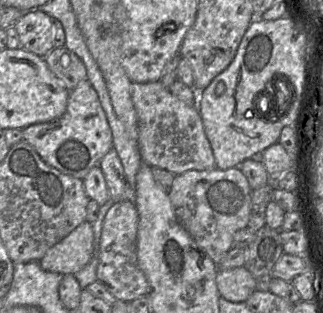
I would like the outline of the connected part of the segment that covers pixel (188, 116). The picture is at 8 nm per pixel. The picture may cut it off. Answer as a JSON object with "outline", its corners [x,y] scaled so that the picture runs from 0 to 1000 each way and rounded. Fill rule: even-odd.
{"outline":[[[502,262],[409,265],[409,319],[427,380],[427,460],[440,514],[467,534],[492,534],[557,559],[576,546],[656,543],[669,514],[653,460],[638,435],[628,387],[610,335],[585,335],[539,307]]]}

